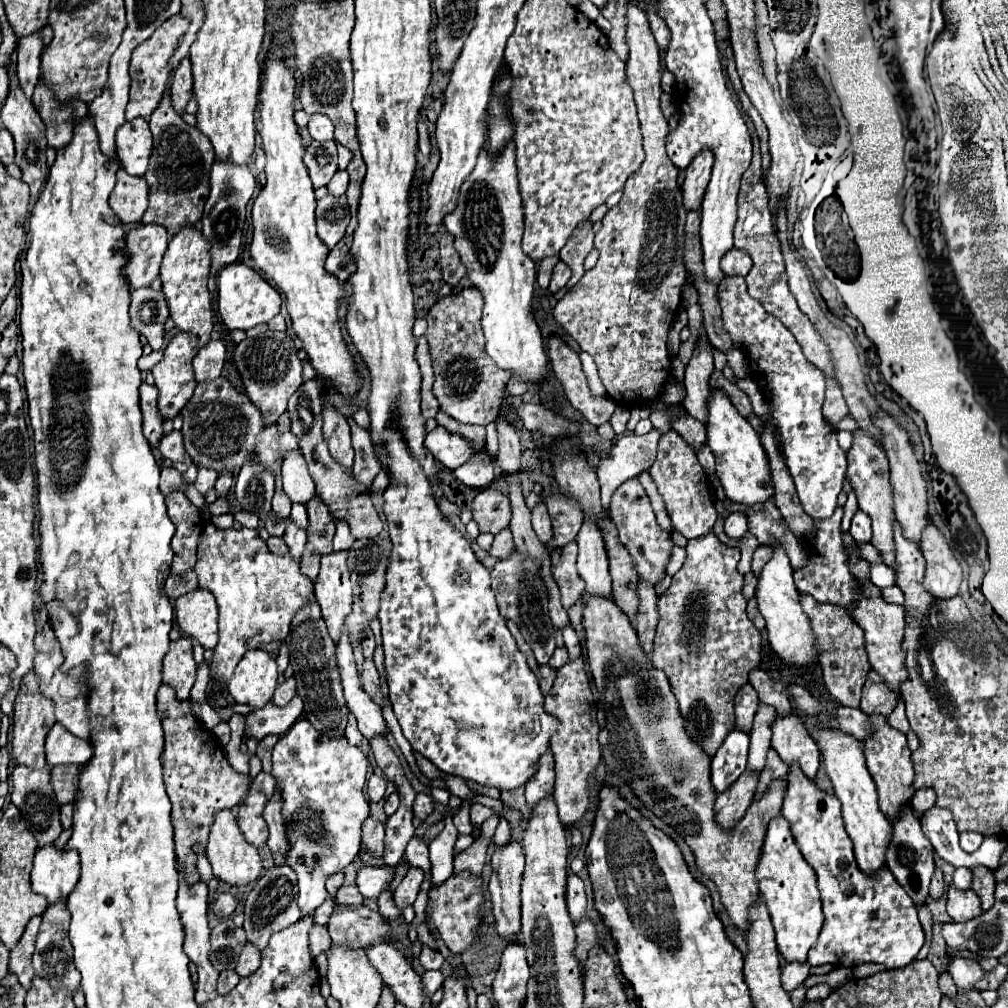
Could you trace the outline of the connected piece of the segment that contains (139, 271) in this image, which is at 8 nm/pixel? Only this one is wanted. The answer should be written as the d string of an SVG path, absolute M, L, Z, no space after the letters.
M136 225L126 237L126 279L132 289L150 285L160 271L160 261L168 245L168 231L160 225Z

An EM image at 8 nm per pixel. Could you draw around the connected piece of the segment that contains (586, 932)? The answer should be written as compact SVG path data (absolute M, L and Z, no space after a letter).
M582 921L582 923L576 923L574 925L576 929L576 957L580 959L580 963L586 961L588 957L588 949L592 949L592 945L600 945L598 937L596 937L596 929L594 929L594 923L592 921Z

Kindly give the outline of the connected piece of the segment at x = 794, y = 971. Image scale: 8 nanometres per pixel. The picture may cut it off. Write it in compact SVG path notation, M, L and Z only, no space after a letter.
M796 963L786 965L782 969L782 987L788 993L794 991L796 987L800 987L806 981L806 977L808 977L808 969L810 969L810 965L796 965Z

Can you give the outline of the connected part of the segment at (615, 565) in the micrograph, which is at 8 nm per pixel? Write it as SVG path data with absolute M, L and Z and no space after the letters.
M610 519L602 521L602 529L606 531L604 541L606 541L606 549L608 549L608 559L610 559L612 599L620 609L624 609L628 619L634 623L636 613L638 613L638 595L636 595L638 573L634 569L628 549L620 543L618 531Z

